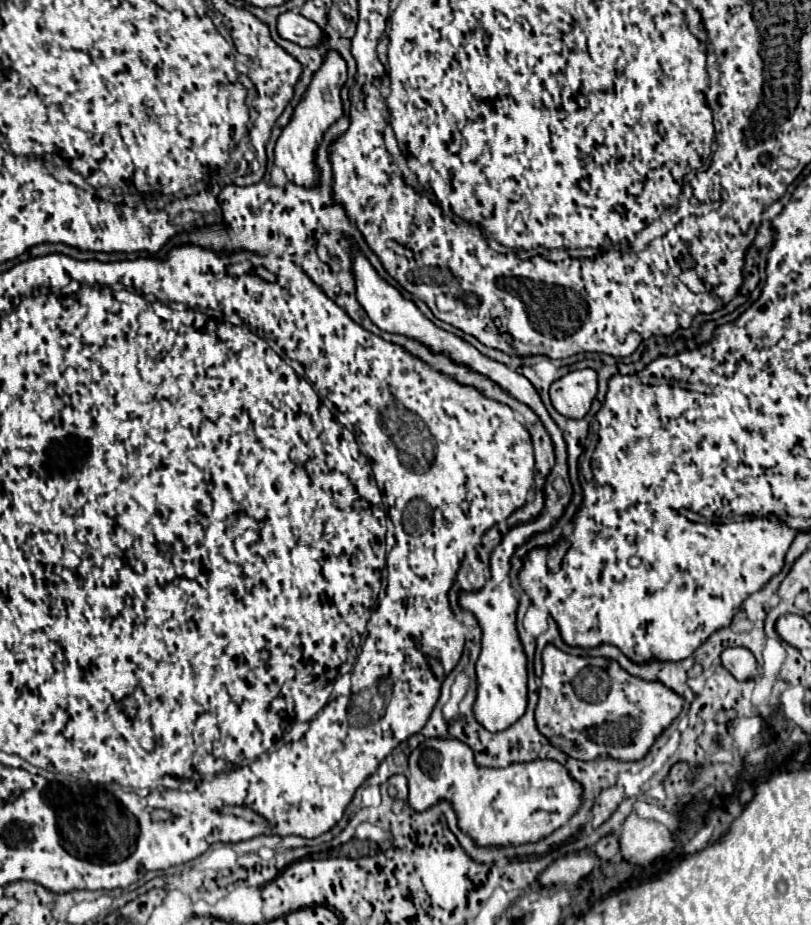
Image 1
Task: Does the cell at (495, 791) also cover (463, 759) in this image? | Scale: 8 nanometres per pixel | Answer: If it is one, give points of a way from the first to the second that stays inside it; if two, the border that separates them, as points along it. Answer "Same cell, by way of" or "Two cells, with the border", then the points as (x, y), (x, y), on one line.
Same cell, by way of (482, 789)

